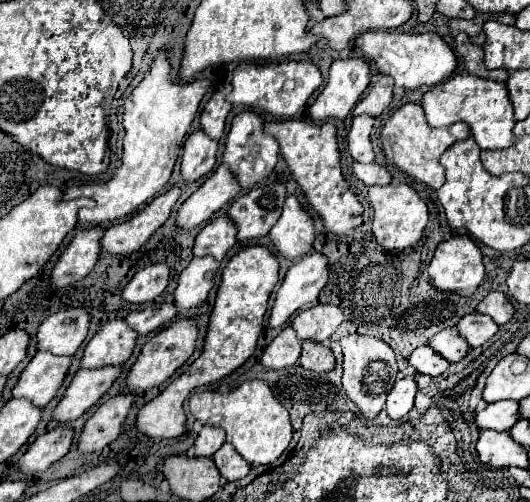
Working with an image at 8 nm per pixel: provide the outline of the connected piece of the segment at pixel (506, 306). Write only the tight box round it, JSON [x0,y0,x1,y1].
[476,291,514,325]

